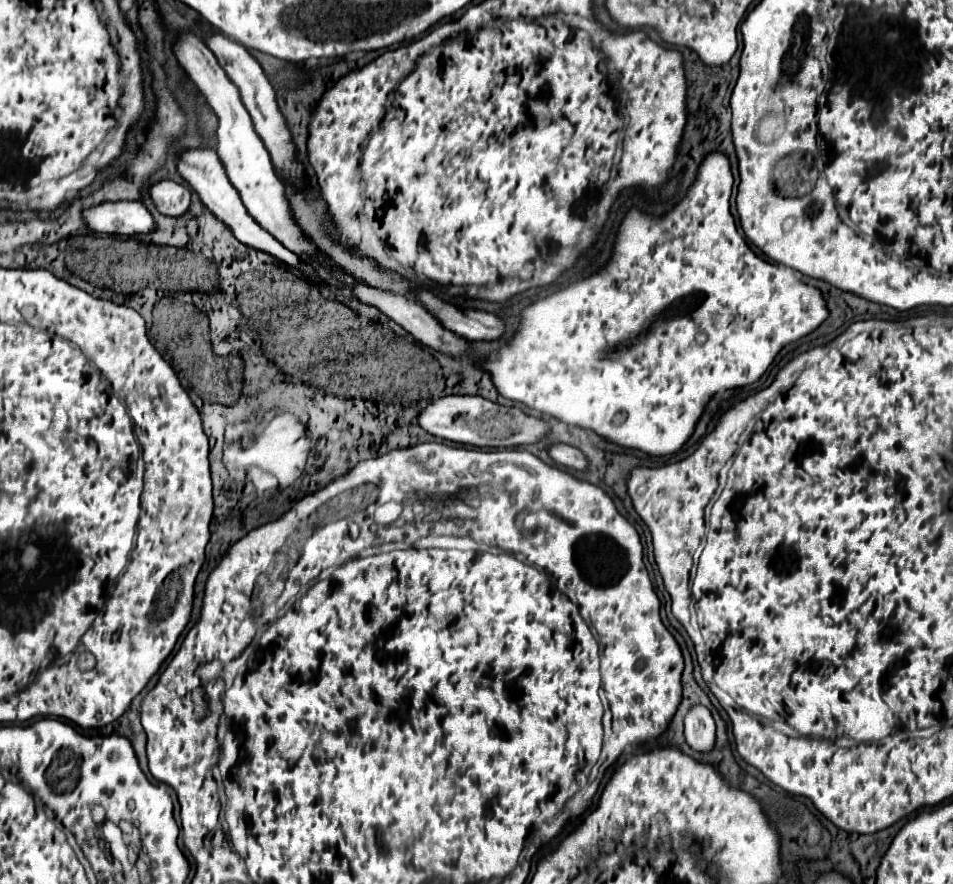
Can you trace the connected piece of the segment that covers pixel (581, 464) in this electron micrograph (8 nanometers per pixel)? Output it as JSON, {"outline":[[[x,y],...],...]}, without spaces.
{"outline":[[[555,444],[555,446],[551,446],[549,454],[561,466],[581,470],[581,472],[589,468],[589,460],[579,448],[573,448],[573,446],[567,446],[567,444]]]}

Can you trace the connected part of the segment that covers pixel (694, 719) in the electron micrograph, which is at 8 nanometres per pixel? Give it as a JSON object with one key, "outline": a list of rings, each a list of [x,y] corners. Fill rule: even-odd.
{"outline":[[[695,704],[685,716],[685,740],[697,752],[707,752],[715,742],[715,720],[707,706]]]}

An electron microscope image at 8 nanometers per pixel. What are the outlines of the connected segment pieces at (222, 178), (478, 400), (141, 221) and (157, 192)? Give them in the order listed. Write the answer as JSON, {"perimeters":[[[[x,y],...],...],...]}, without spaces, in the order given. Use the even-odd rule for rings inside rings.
{"perimeters":[[[[187,150],[181,154],[179,162],[177,162],[177,168],[179,168],[179,174],[189,182],[189,186],[201,196],[201,200],[205,202],[205,206],[209,206],[209,210],[221,218],[221,222],[227,222],[229,230],[235,234],[235,238],[239,242],[243,242],[245,246],[249,248],[255,248],[259,252],[267,252],[271,254],[273,258],[281,260],[281,262],[287,262],[287,266],[301,266],[301,258],[297,254],[293,254],[291,250],[287,250],[277,238],[273,238],[263,226],[259,226],[247,212],[247,208],[243,206],[241,202],[241,196],[239,192],[231,186],[229,178],[225,176],[225,170],[223,170],[223,164],[219,162],[217,158],[217,152],[215,150]]],[[[445,396],[427,406],[419,414],[419,424],[425,428],[429,434],[443,438],[443,440],[453,440],[461,444],[471,444],[477,448],[513,448],[513,446],[525,446],[525,444],[535,444],[551,434],[549,422],[541,418],[527,418],[521,408],[503,408],[491,400],[485,400],[481,396]],[[507,416],[515,416],[515,420],[509,420]]],[[[103,202],[85,210],[83,216],[91,230],[105,234],[135,236],[151,234],[157,228],[153,214],[143,202]]],[[[163,180],[157,182],[151,190],[149,190],[157,210],[161,214],[167,216],[181,216],[185,214],[185,210],[189,210],[191,206],[191,190],[187,186],[181,186],[173,180]]]]}

